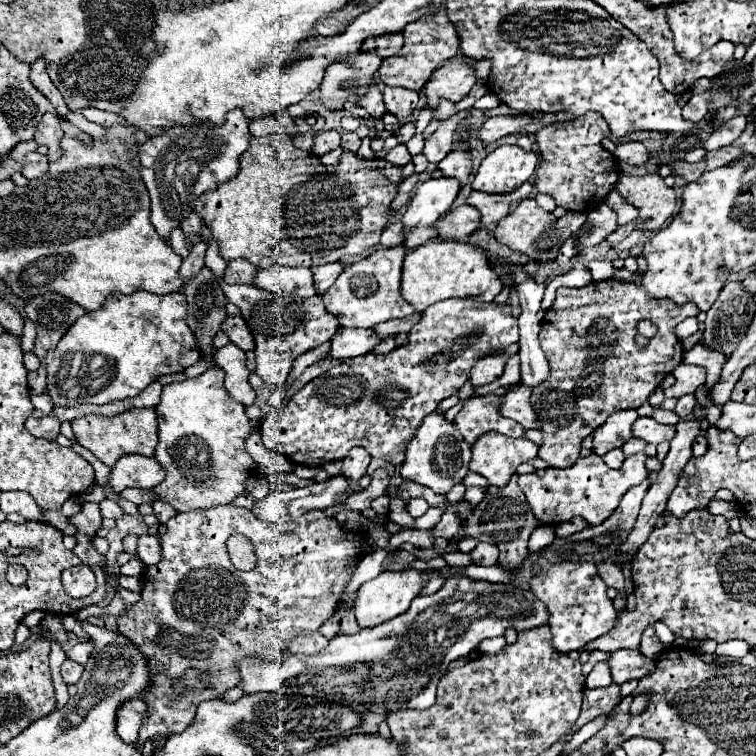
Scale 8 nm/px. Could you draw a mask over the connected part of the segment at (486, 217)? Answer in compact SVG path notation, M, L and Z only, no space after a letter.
M532 182L522 184L518 190L506 194L506 196L500 196L500 194L482 194L482 192L476 192L474 190L466 198L466 204L468 206L474 206L480 212L480 222L484 226L490 226L490 224L500 222L508 214L510 206L514 206L520 200L528 198L532 194L532 190L534 190Z

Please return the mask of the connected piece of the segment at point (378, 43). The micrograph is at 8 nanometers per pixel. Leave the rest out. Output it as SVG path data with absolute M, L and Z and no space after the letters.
M402 34L386 36L386 38L370 38L362 44L364 52L376 52L380 58L396 56L402 48Z

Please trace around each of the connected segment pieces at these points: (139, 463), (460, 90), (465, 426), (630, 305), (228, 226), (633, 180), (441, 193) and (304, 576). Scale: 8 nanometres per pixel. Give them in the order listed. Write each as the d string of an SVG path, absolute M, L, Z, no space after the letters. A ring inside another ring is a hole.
M122 456L114 466L110 474L110 484L116 494L120 494L124 488L154 488L166 478L166 472L162 470L160 462L152 456Z
M454 60L446 62L430 76L430 80L424 86L426 106L430 110L436 110L440 100L460 102L470 92L474 82L476 76L472 64L454 62Z
M488 394L488 396L472 396L466 400L466 406L458 412L454 426L460 430L468 444L474 444L482 434L494 430L512 438L522 438L524 428L516 420L504 418L500 414L502 396Z
M602 280L592 282L584 288L558 288L556 300L546 310L540 330L540 346L550 362L550 378L538 390L532 390L532 406L542 418L544 444L540 446L538 456L554 468L568 468L580 456L580 446L586 436L590 436L610 414L628 408L640 408L656 386L682 362L682 344L674 334L674 326L688 316L698 316L698 306L694 304L670 304L668 298L652 298L642 286L622 280ZM648 318L660 332L650 340L648 348L638 348L634 344L636 324Z
M270 134L252 138L248 150L240 156L240 172L234 182L218 186L196 202L196 214L210 228L218 242L218 254L228 262L246 258L256 268L282 266L320 266L338 262L346 254L362 254L366 248L380 242L380 234L388 224L390 202L398 192L398 184L414 172L414 164L392 166L384 160L362 160L356 154L344 152L340 164L328 170L312 152L298 150L288 134Z
M620 174L620 178L618 178L618 192L620 192L620 196L626 202L630 202L634 208L638 208L638 218L632 220L632 222L628 222L628 224L624 224L624 226L618 226L606 238L606 242L610 246L616 246L626 236L630 236L634 230L660 230L666 224L666 220L674 214L674 208L676 208L676 190L668 188L658 174L648 174L648 176L642 176L642 178Z
M448 176L428 178L414 190L410 206L402 216L404 226L410 228L410 236L406 238L408 250L414 250L434 238L432 224L450 210L458 192L460 182Z
M232 504L218 505L209 509L180 512L166 522L166 528L166 534L160 536L162 560L146 568L142 598L118 618L116 630L140 648L150 670L150 688L140 696L146 704L146 718L142 720L138 744L144 744L150 738L154 740L156 736L182 732L186 726L190 726L202 700L222 698L226 690L238 684L238 662L242 656L260 656L266 662L284 660L294 636L316 632L322 622L334 614L336 604L340 602L344 588L354 572L354 568L348 568L346 564L362 550L358 534L342 530L334 518L326 518L320 510L304 514L298 518L298 522L278 526L254 518L248 508L236 508ZM232 534L244 534L252 540L258 556L258 566L254 570L242 572L230 562L226 540ZM190 668L204 672L200 674L200 680L212 684L212 688L196 686L176 694L172 688L174 680L180 680Z

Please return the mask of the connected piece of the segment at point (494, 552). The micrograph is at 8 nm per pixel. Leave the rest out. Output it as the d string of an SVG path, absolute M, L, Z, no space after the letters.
M480 542L472 550L470 556L472 556L472 564L476 564L476 566L492 566L494 562L498 562L498 548L494 544Z

